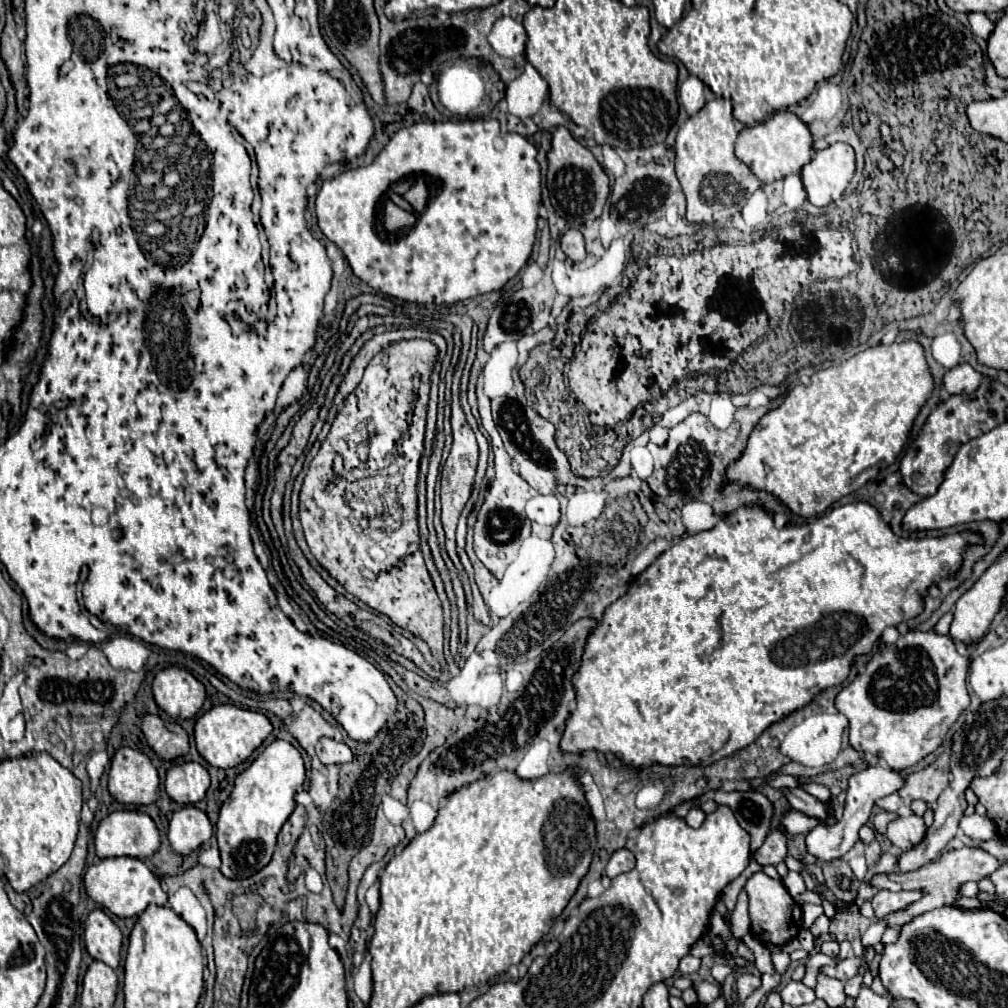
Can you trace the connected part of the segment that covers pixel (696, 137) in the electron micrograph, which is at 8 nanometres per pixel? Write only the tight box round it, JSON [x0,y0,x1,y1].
[675,98,761,224]

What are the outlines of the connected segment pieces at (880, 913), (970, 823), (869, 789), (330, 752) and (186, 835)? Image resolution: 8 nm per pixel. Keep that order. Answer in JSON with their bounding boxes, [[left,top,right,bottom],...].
[[871,890,921,920],[959,814,997,840],[805,762,907,862],[317,738,353,764],[169,804,213,854]]

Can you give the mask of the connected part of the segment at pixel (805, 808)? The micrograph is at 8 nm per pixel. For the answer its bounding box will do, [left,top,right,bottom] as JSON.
[785,788,829,818]

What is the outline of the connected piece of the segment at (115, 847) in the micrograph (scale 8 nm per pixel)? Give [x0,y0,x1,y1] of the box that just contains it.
[95,810,159,858]

